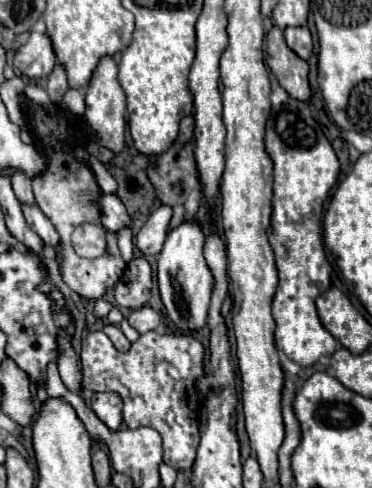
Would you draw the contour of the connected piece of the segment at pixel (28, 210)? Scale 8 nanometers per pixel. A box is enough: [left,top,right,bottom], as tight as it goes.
[23,205,59,245]

